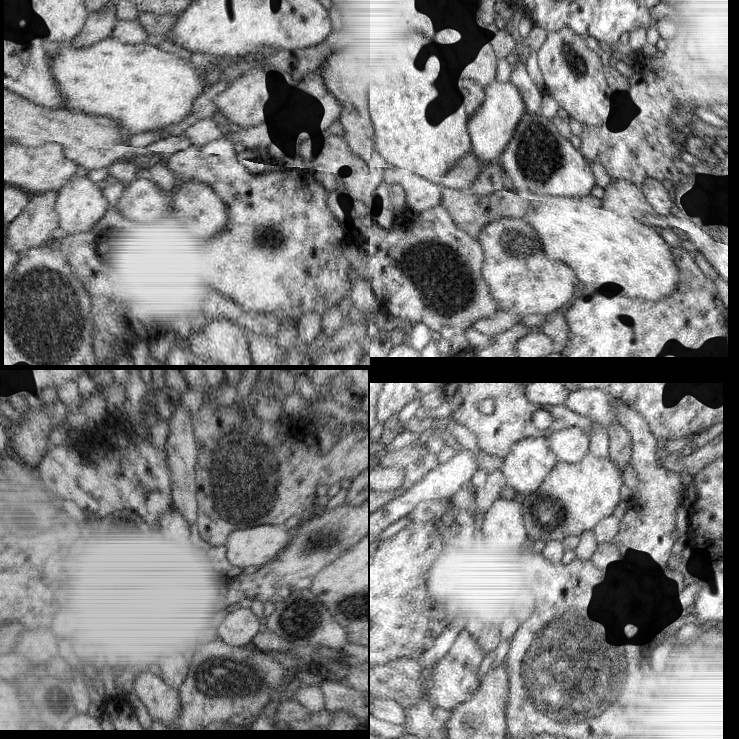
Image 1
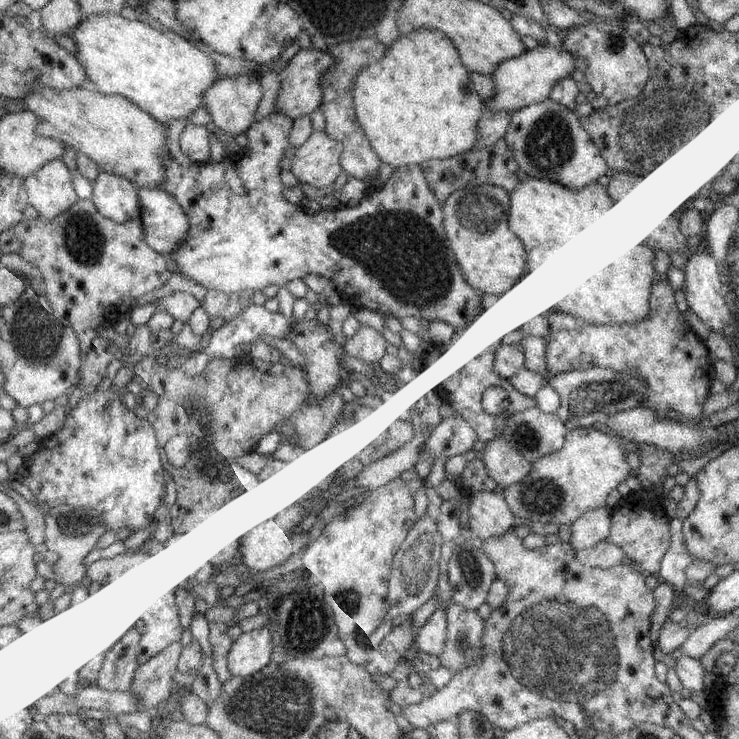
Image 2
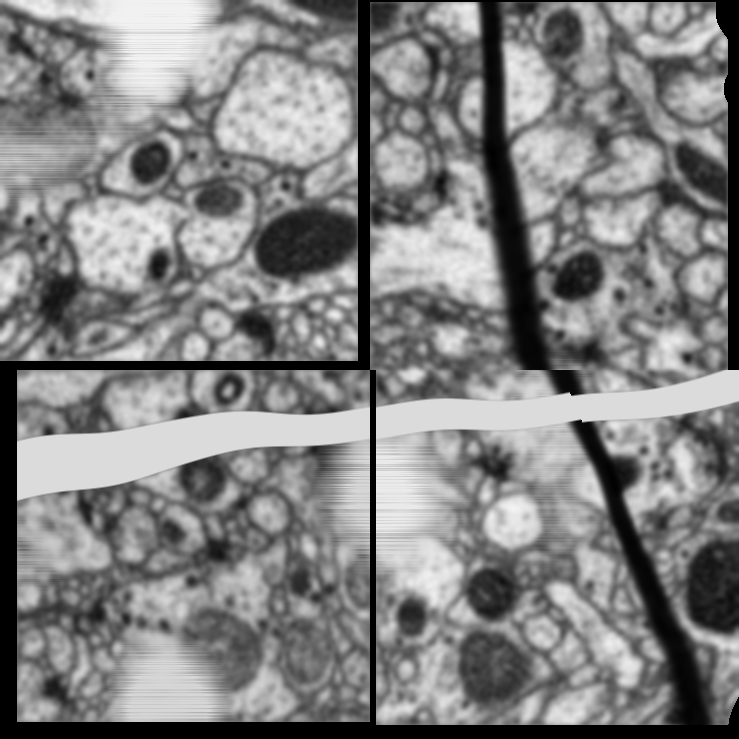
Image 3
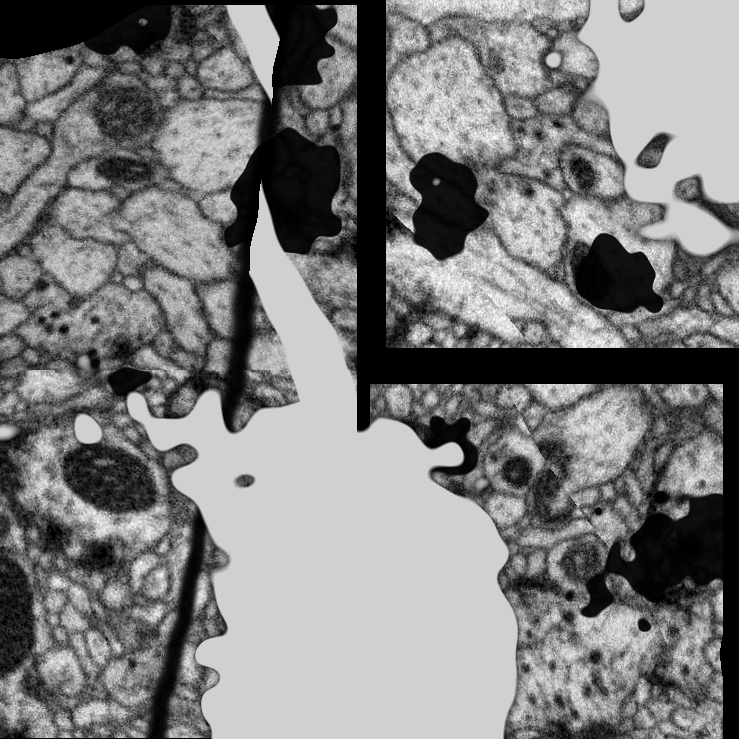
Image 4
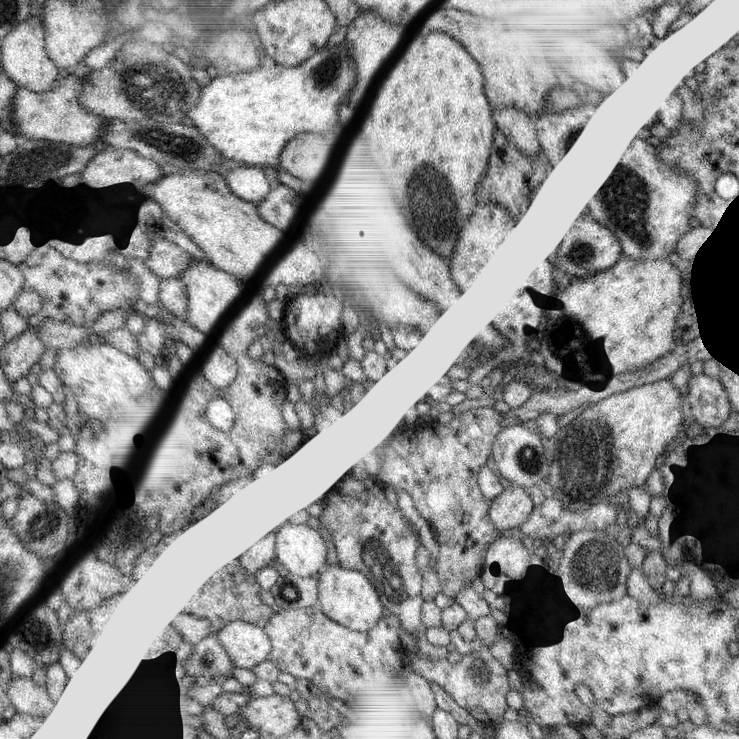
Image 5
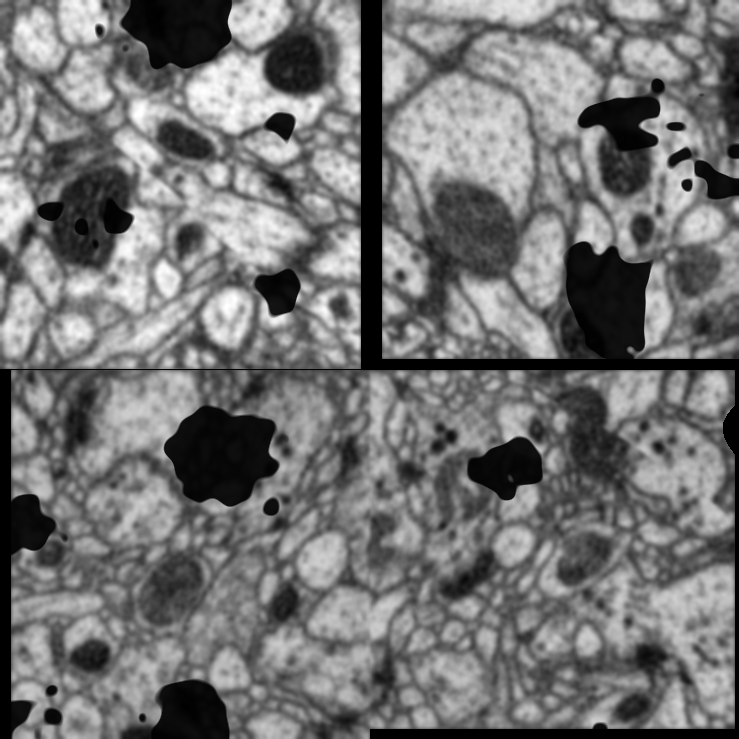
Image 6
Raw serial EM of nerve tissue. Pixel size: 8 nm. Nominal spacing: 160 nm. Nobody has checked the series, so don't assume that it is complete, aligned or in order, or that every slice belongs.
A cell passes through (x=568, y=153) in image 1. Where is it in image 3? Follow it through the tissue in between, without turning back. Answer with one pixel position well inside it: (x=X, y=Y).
(x=144, y=167)

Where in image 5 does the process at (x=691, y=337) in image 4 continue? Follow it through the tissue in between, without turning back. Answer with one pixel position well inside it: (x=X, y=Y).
(x=708, y=403)

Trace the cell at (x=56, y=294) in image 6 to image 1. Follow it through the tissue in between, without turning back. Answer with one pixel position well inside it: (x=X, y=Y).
(x=33, y=230)

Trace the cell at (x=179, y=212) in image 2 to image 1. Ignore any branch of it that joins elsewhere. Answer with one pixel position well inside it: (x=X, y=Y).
(x=197, y=205)

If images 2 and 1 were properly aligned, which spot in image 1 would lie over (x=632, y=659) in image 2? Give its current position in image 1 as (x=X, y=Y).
(x=634, y=665)

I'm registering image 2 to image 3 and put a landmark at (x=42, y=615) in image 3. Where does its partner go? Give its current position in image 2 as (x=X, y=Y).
(x=738, y=611)

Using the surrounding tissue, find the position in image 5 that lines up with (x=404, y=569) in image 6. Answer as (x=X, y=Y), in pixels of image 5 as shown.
(x=408, y=575)

